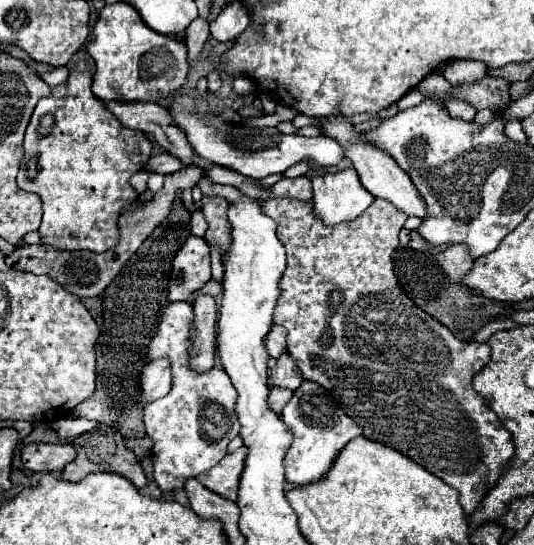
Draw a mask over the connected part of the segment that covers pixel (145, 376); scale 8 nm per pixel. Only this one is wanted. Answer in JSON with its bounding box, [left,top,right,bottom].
[140,360,172,406]

